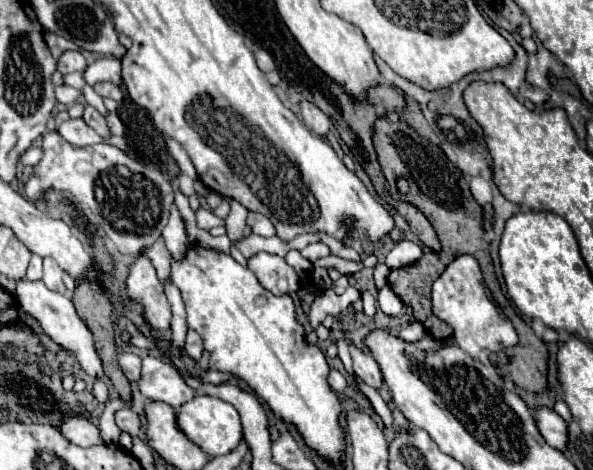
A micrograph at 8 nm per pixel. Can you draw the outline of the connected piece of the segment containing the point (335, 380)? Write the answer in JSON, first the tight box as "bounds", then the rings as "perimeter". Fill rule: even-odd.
{"bounds":[329,370,347,392],"perimeter":[[[331,370],[331,374],[329,374],[329,384],[331,384],[331,388],[337,390],[337,392],[347,392],[347,380],[345,380],[345,376],[343,376],[341,372],[337,372],[337,370]]]}

